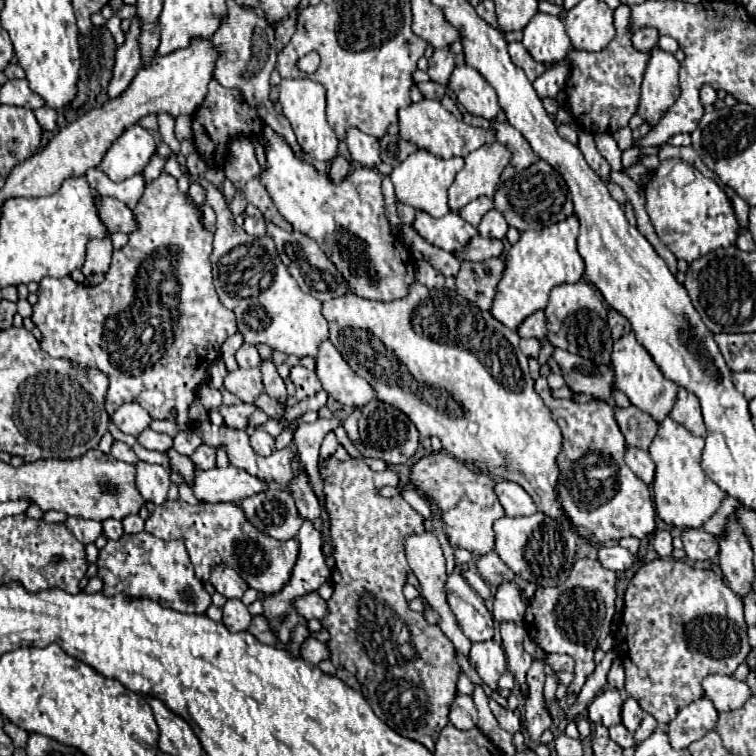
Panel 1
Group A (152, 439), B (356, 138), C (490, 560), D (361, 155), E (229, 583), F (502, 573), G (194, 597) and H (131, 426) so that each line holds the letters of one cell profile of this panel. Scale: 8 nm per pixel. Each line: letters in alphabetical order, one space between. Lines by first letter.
A
B D
C F
E
G
H

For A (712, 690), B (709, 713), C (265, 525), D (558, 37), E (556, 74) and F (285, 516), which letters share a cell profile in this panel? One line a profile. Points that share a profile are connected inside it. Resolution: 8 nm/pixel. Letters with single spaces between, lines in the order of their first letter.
A
B
C F
D
E

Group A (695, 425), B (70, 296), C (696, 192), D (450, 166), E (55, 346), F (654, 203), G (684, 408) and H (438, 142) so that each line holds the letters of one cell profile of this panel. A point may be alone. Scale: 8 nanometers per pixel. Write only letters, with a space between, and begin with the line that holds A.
A G
B E
C F
D
H

